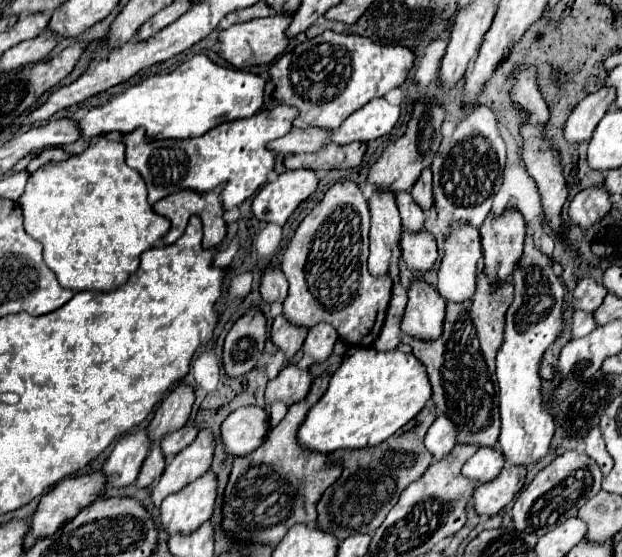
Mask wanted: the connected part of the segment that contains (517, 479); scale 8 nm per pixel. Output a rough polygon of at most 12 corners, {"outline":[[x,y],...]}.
{"outline":[[502,469],[472,495],[480,517],[498,515],[522,489],[526,469]]}

